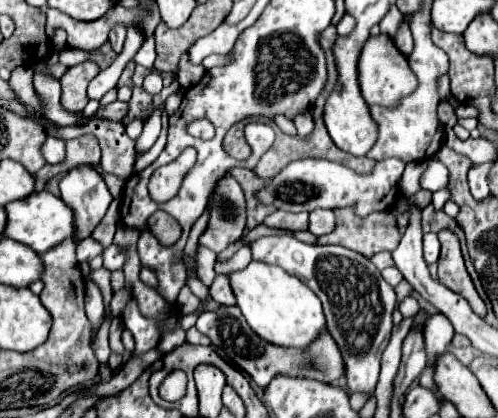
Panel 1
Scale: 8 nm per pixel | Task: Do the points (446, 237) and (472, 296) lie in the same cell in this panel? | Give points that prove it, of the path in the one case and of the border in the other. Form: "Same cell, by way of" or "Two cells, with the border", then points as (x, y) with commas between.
Same cell, by way of (453, 268)

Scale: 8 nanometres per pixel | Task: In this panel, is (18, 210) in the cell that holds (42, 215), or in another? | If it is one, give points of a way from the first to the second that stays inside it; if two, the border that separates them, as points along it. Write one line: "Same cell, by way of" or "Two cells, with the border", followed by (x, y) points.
Same cell, by way of (30, 214)

